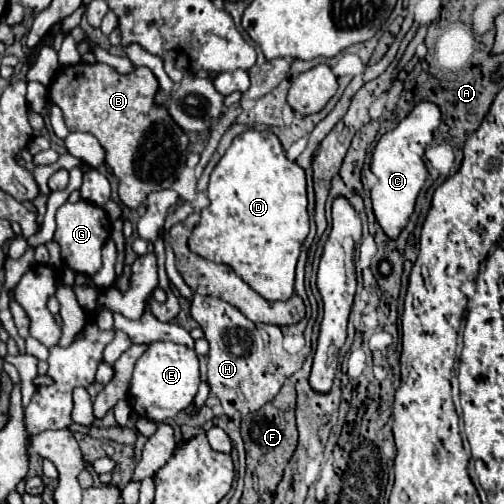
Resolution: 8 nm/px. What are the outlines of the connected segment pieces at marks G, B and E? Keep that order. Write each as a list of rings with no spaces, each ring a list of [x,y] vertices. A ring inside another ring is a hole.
[[[79,200],[75,204],[65,202],[56,212],[56,225],[53,240],[61,246],[61,258],[69,262],[71,270],[93,276],[101,268],[101,248],[111,234],[111,220],[107,212],[87,200]]]
[[[73,64],[67,68],[59,68],[57,76],[49,86],[49,102],[59,106],[63,112],[63,120],[71,132],[87,132],[93,134],[105,150],[105,160],[113,168],[113,174],[119,178],[119,198],[125,206],[137,208],[145,198],[155,190],[171,188],[187,160],[187,134],[173,122],[165,106],[155,106],[153,96],[159,84],[149,68],[135,68],[129,74],[119,74],[107,64]]]
[[[155,342],[147,346],[135,364],[129,388],[129,404],[139,416],[153,422],[175,418],[177,412],[187,410],[193,404],[199,382],[199,360],[193,348],[175,342]]]

